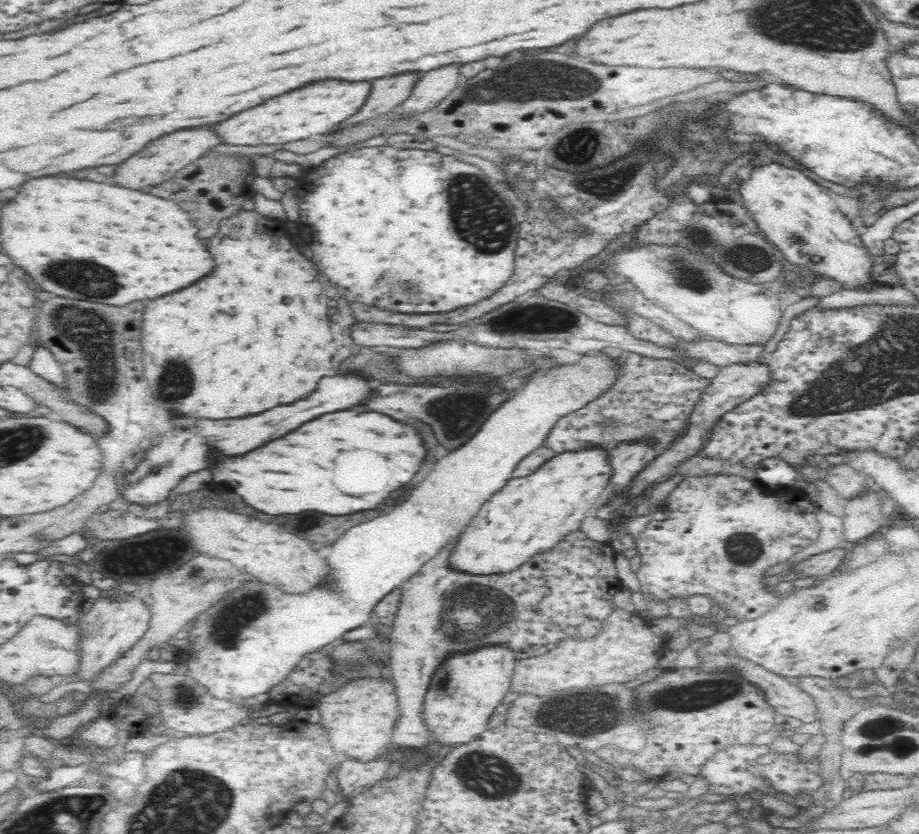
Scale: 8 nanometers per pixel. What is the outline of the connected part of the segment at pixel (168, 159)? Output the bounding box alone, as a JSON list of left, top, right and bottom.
[112,130,222,188]

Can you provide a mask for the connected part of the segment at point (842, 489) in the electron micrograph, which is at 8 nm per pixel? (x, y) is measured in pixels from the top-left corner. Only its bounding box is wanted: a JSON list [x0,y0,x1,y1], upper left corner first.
[822,463,867,502]

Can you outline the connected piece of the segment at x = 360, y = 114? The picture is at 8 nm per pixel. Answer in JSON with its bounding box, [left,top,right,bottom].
[334,74,414,132]

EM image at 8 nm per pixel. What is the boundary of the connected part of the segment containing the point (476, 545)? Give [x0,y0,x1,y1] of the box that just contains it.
[445,449,610,576]

